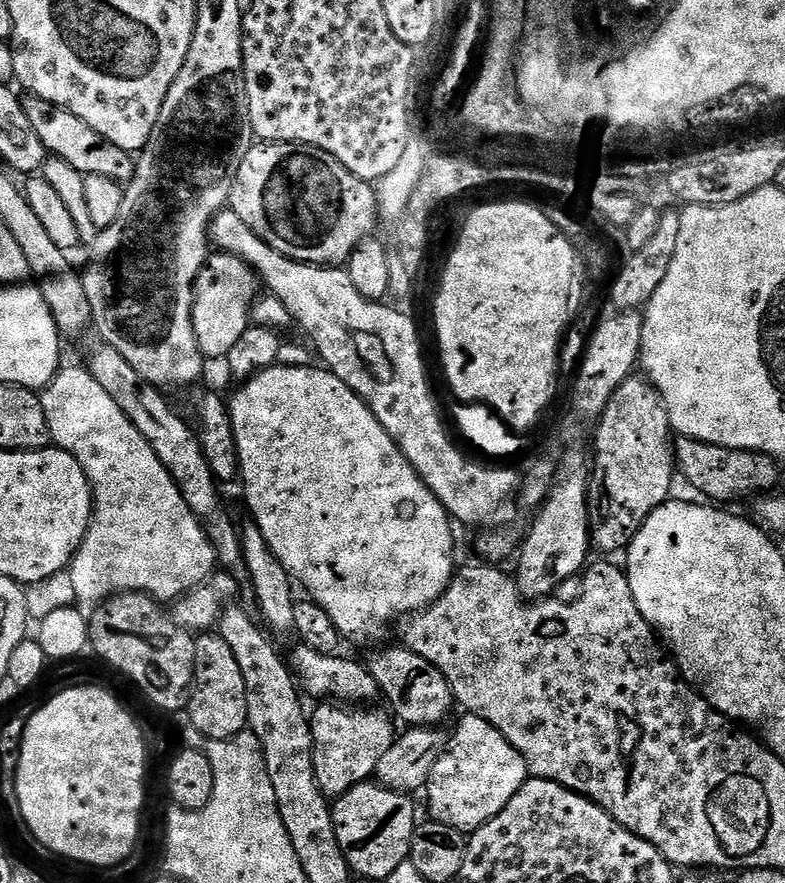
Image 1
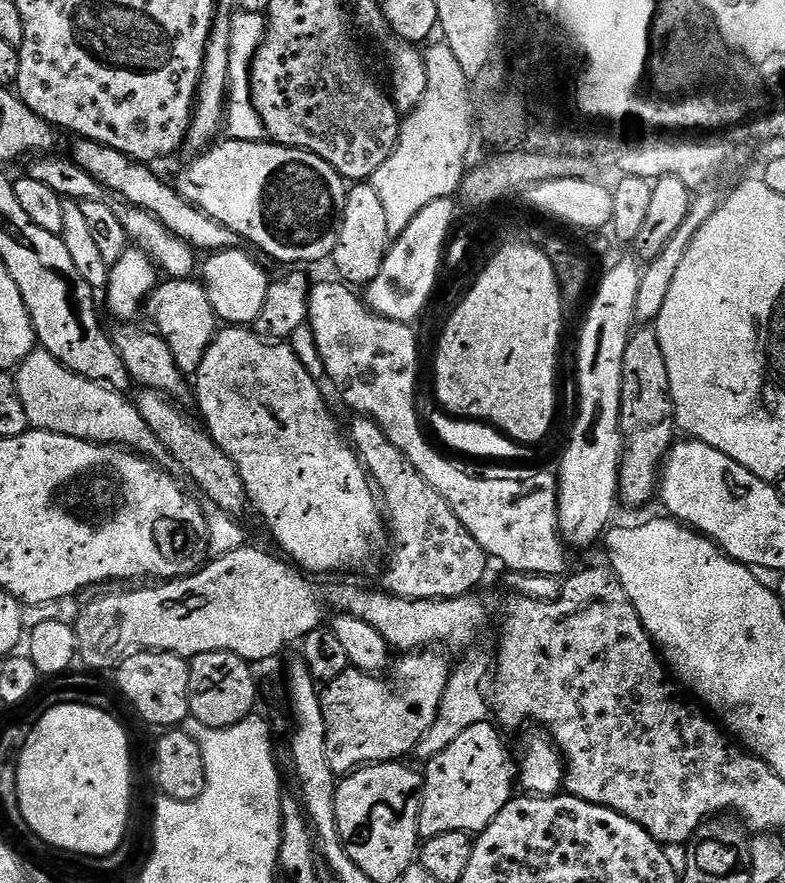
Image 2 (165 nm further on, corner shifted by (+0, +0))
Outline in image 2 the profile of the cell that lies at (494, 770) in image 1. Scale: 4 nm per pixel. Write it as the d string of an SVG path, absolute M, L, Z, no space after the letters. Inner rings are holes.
M485 722L470 726L470 730L462 730L462 735L455 742L450 742L442 754L427 761L423 769L424 794L420 797L420 835L427 838L446 834L447 832L467 832L479 834L504 807L513 799L512 784L517 783L518 772L514 767L514 756L508 753L504 745L501 729L495 723Z

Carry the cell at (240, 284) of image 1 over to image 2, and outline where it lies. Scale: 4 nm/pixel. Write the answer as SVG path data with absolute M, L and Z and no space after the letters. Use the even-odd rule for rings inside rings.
M165 279L157 285L150 297L152 320L155 331L170 346L178 366L186 374L195 374L200 368L212 341L218 331L218 321L214 306L210 306L210 298L206 294L203 283L195 279L173 280Z

